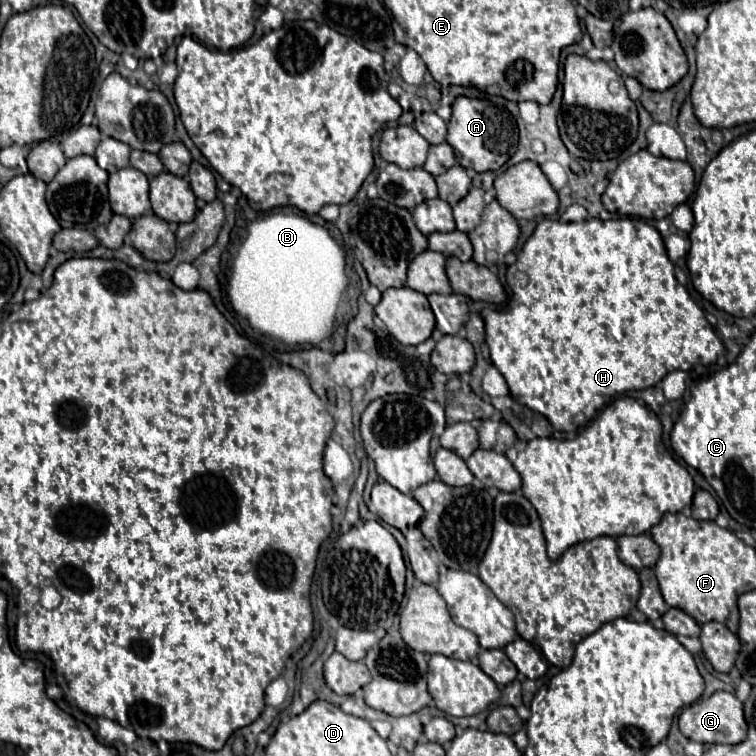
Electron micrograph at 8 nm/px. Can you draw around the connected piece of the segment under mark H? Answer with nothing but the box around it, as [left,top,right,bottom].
[482,217,724,431]

